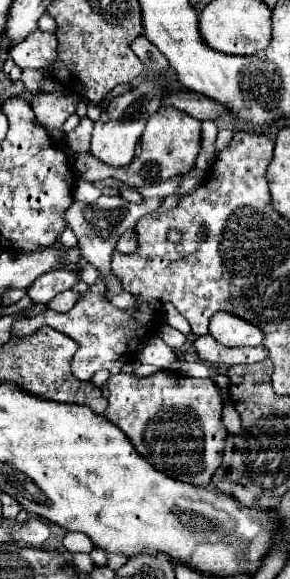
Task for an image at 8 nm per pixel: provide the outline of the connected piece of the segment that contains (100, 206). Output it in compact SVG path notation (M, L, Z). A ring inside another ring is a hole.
M105 196L105 198L95 200L93 204L85 204L85 202L77 202L75 200L71 204L71 208L65 212L67 226L77 236L77 244L79 244L81 256L89 264L93 264L93 266L99 268L99 276L107 282L107 290L109 292L113 292L113 294L121 292L121 282L115 276L111 276L111 254L115 250L117 240L121 238L121 234L125 230L135 228L137 220L141 216L155 212L161 204L163 204L163 198L145 198L141 204L133 204L133 202L127 202L123 198L117 198L117 196Z

